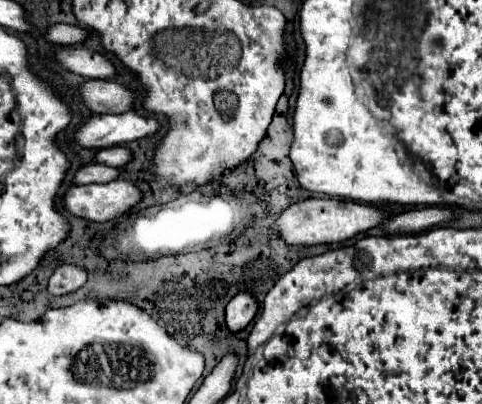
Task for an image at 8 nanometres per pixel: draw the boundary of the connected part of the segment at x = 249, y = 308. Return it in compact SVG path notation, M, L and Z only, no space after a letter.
M237 293L227 305L229 331L237 333L237 331L245 329L257 315L257 309L259 309L259 303L253 297L253 293Z

